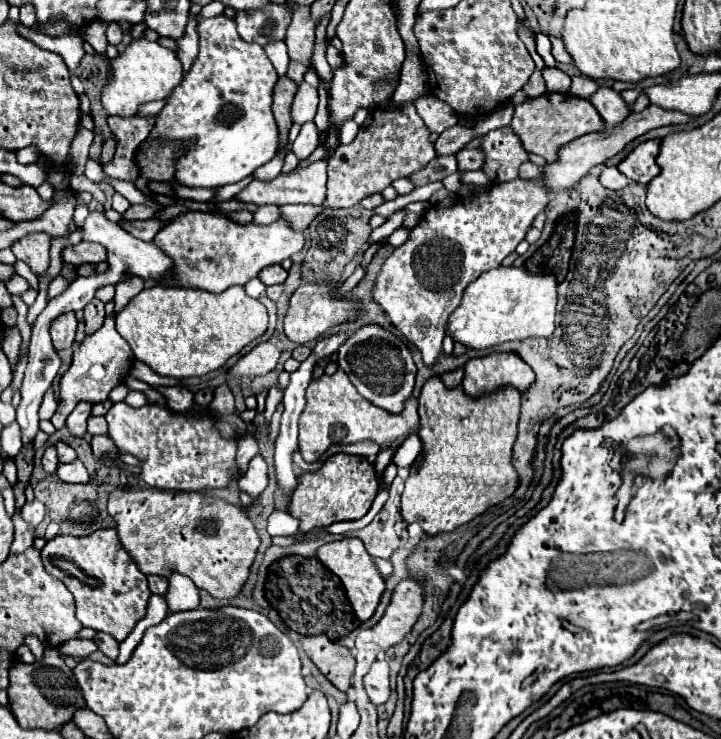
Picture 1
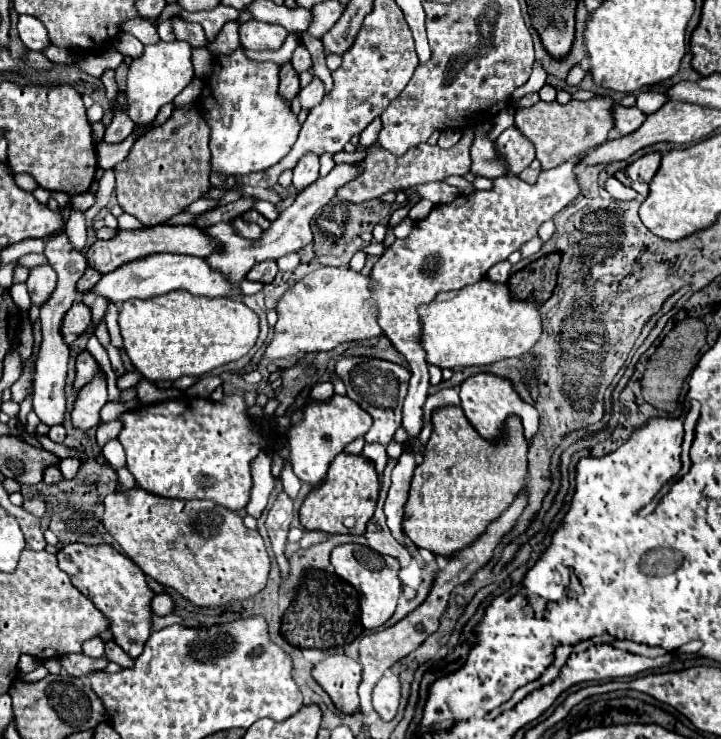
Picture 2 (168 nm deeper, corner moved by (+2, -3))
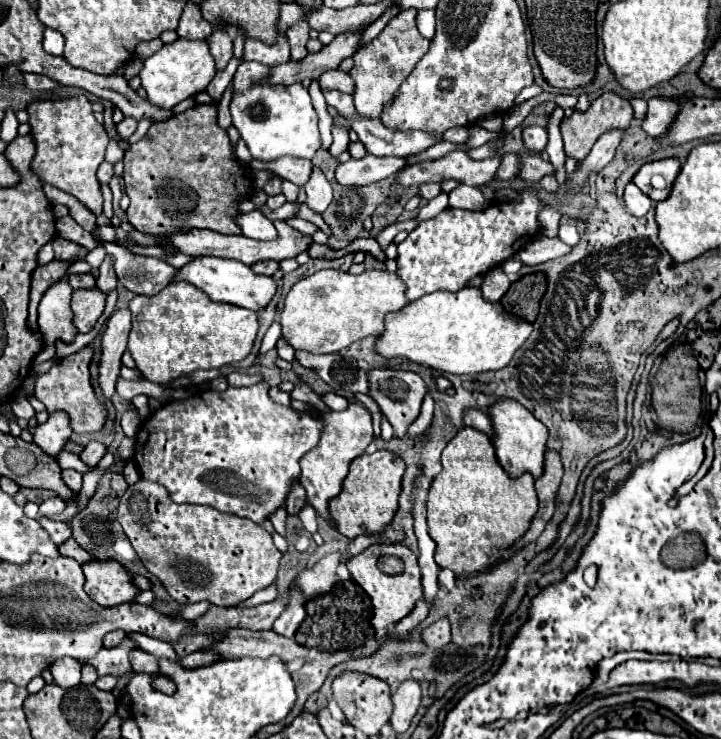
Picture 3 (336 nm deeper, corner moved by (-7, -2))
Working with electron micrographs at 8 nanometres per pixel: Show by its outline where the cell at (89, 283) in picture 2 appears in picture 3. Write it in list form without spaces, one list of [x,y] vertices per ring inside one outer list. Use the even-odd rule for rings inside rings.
[[[82,273],[82,275],[70,275],[68,277],[72,289],[94,289],[96,287],[96,279],[92,273]]]

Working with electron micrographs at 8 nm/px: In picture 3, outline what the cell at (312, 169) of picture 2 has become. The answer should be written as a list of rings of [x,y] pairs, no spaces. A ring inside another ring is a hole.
[[[318,167],[312,169],[310,179],[304,185],[304,191],[308,195],[306,205],[310,209],[314,209],[316,213],[324,213],[326,207],[330,205],[330,201],[332,201],[332,187],[330,187],[330,183],[326,181],[324,173]]]

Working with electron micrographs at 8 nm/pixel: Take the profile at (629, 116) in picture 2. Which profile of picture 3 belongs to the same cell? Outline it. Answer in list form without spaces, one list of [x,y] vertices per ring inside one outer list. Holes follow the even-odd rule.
[[[658,97],[650,99],[648,101],[648,113],[642,119],[642,129],[654,139],[662,137],[668,131],[670,123],[674,121],[678,107],[680,105],[674,103],[674,101],[664,101],[664,99],[658,99]]]

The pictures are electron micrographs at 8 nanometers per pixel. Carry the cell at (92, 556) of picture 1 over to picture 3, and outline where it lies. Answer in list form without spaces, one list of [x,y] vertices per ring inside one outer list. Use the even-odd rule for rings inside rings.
[[[88,561],[82,565],[86,577],[86,593],[102,607],[112,607],[120,603],[136,603],[140,589],[132,583],[134,575],[128,573],[116,561]]]

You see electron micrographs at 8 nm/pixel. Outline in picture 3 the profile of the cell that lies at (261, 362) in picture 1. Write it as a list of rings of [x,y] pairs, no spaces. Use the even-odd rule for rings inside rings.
[[[322,269],[300,279],[286,295],[280,315],[282,337],[294,349],[314,355],[336,353],[370,335],[380,337],[384,333],[384,317],[390,311],[400,311],[408,303],[404,291],[406,287],[400,277],[390,271],[372,269],[352,275],[342,269]]]

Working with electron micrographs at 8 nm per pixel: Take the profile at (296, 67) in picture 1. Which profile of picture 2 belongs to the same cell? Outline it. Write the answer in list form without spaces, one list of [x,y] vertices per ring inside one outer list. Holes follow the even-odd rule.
[[[299,44],[297,50],[293,52],[291,64],[293,64],[293,68],[295,68],[297,74],[301,74],[301,72],[305,72],[305,70],[311,68],[311,56],[309,56],[309,50],[307,50],[303,44]]]

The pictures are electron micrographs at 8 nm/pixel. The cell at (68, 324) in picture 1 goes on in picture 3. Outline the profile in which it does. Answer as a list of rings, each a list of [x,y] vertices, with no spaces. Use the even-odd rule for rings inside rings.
[[[80,289],[72,293],[72,311],[74,311],[74,327],[78,333],[88,333],[100,315],[104,313],[106,295],[98,289]]]

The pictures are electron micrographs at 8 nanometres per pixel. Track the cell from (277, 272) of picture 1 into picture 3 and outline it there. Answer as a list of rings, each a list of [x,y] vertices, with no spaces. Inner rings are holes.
[[[258,261],[258,263],[254,263],[254,265],[252,265],[252,271],[254,271],[254,273],[270,275],[270,277],[272,277],[278,269],[280,269],[280,267],[278,267],[278,263],[276,263],[276,261]]]

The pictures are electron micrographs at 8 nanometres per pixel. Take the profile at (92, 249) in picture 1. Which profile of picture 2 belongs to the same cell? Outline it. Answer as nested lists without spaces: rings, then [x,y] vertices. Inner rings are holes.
[[[159,224],[155,228],[145,228],[145,230],[119,230],[117,236],[111,240],[97,240],[89,250],[87,250],[87,262],[93,270],[107,274],[111,270],[117,270],[119,266],[151,256],[151,254],[161,254],[161,252],[171,252],[171,254],[191,254],[199,258],[207,258],[213,252],[217,252],[219,244],[209,238],[201,228],[197,226],[181,226],[181,224]]]

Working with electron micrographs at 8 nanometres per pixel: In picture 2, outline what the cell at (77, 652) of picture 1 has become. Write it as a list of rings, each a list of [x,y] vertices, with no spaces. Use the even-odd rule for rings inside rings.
[[[95,636],[95,638],[89,638],[83,644],[83,654],[89,656],[89,658],[101,658],[103,656],[103,648],[105,648],[105,642],[99,636]]]

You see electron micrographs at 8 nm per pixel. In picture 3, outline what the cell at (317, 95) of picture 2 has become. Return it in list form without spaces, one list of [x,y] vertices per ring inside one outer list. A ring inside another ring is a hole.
[[[340,69],[324,73],[318,81],[320,81],[322,89],[338,89],[338,91],[344,91],[344,93],[352,93],[354,91],[354,81],[350,79],[348,73],[344,73]]]

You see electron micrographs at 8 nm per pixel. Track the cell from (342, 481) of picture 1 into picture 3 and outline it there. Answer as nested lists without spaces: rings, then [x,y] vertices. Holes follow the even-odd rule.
[[[376,451],[374,455],[364,453],[358,459],[354,459],[350,465],[350,473],[342,483],[340,495],[336,495],[330,501],[328,513],[334,527],[348,539],[362,535],[362,529],[360,529],[362,523],[368,525],[368,531],[366,531],[368,535],[380,533],[380,529],[384,529],[384,525],[392,521],[392,515],[398,509],[398,495],[402,489],[400,481],[402,481],[404,469],[406,469],[404,461],[390,451]]]

